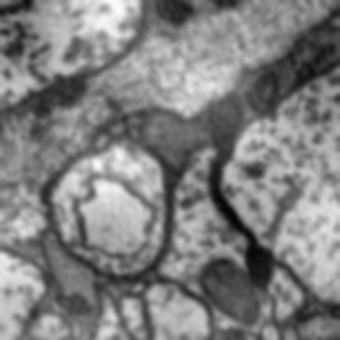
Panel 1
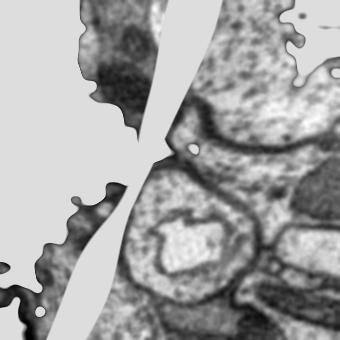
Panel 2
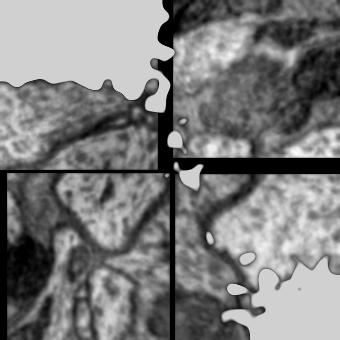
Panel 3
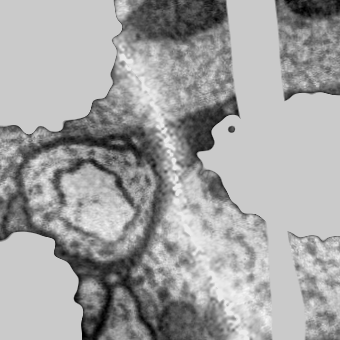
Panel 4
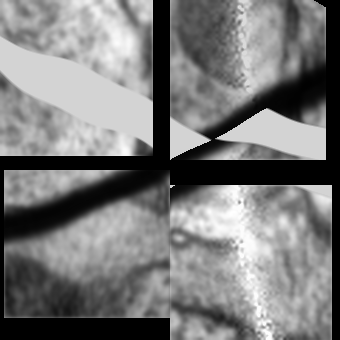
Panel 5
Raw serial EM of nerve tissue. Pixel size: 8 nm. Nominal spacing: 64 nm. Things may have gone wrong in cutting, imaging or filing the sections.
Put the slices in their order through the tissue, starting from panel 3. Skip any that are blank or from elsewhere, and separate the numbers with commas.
3, 5, 2, 1, 4

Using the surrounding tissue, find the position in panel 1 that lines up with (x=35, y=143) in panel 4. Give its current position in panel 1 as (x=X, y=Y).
(x=44, y=177)

